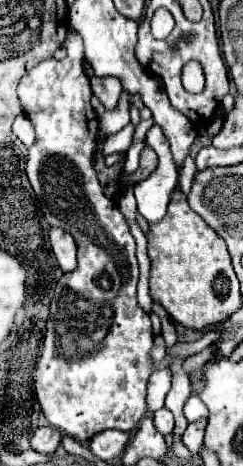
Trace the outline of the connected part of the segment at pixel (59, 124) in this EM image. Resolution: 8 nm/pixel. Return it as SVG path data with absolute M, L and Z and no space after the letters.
M74 33L70 39L66 39L64 47L68 49L68 54L62 61L47 59L36 65L20 79L17 93L20 107L36 131L36 143L30 147L26 161L28 181L40 201L44 219L52 227L62 227L64 231L68 231L78 245L78 267L70 273L64 273L56 283L54 301L50 305L44 349L34 373L34 393L44 417L50 421L52 427L56 427L64 435L70 435L86 443L88 439L92 439L94 435L106 429L134 431L148 411L146 385L150 375L154 371L168 369L174 357L186 359L192 353L200 353L218 335L206 333L198 341L177 343L164 357L164 361L160 361L160 365L152 361L150 355L154 347L152 321L136 301L136 283L138 283L136 243L114 199L108 199L104 195L102 185L98 181L98 173L94 169L94 155L98 151L98 115L90 105L92 89L82 65L84 47L80 35Z

